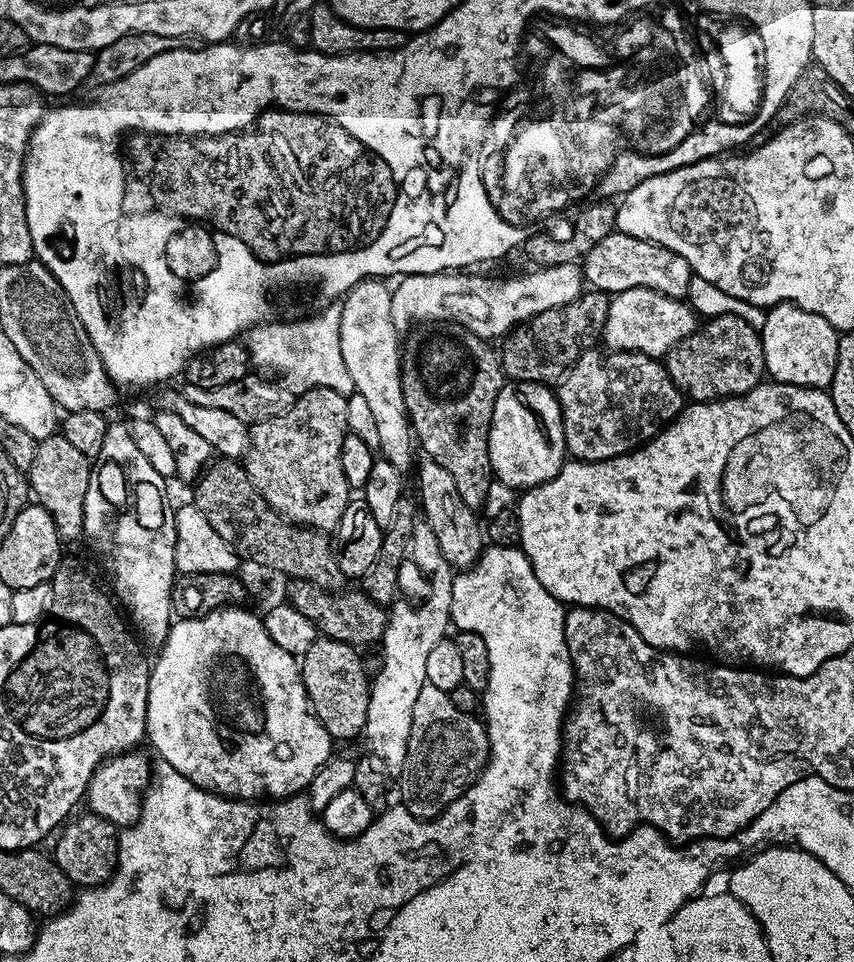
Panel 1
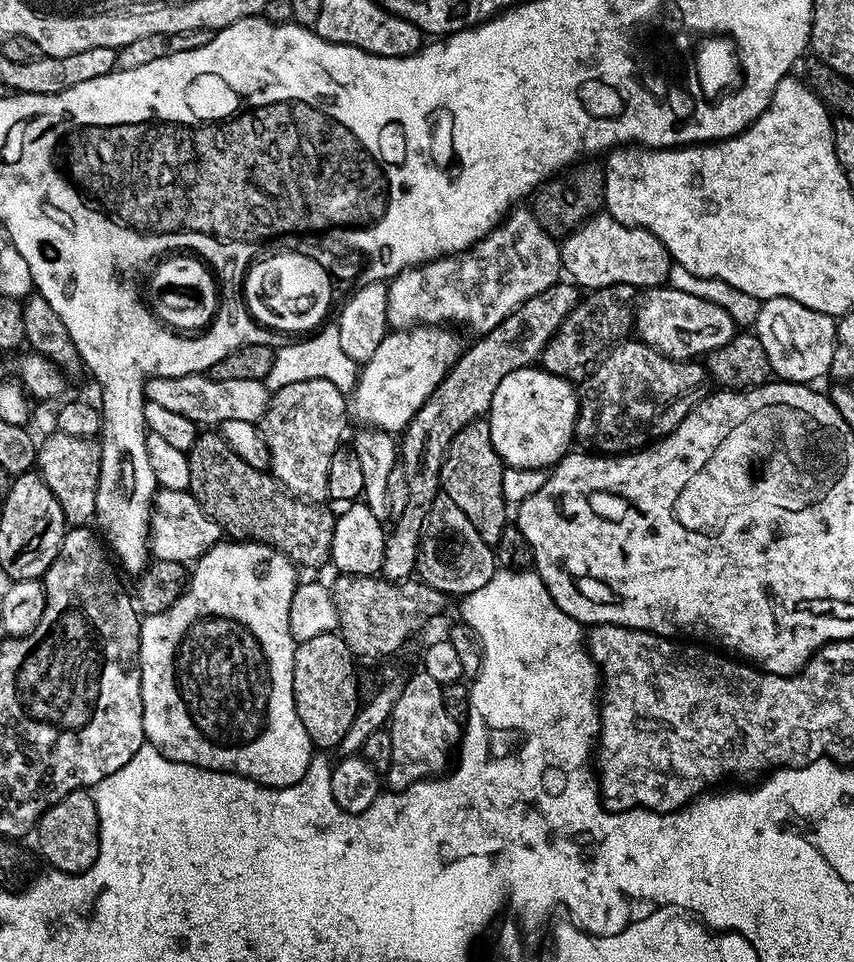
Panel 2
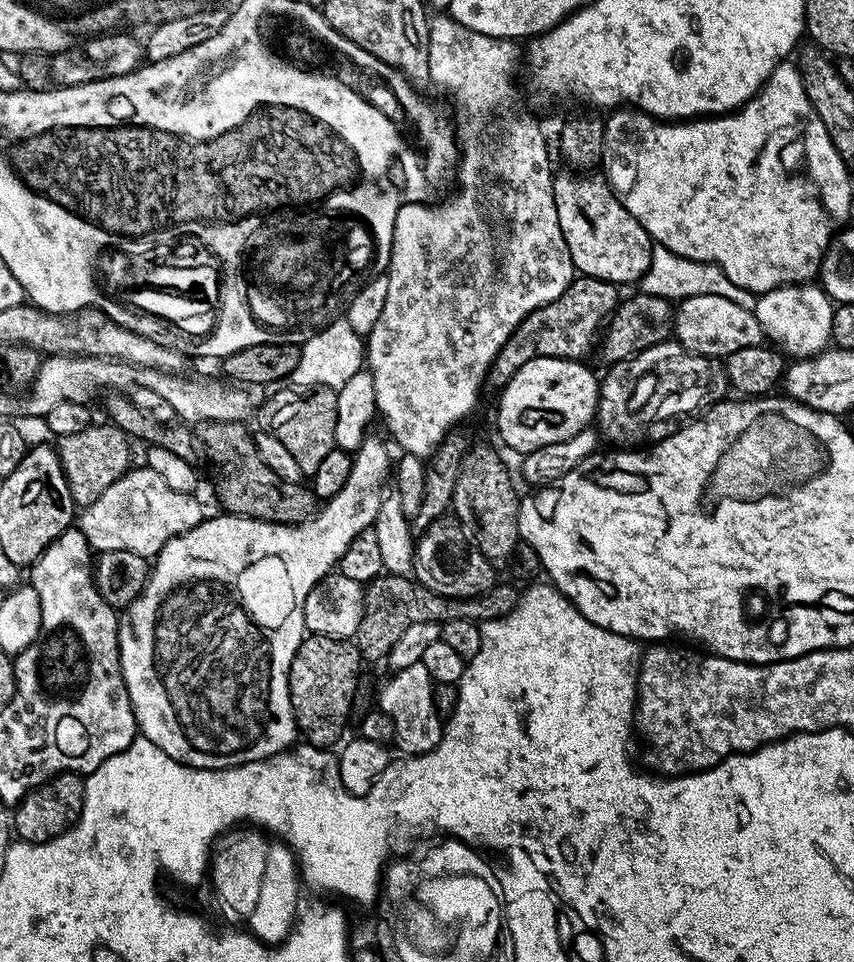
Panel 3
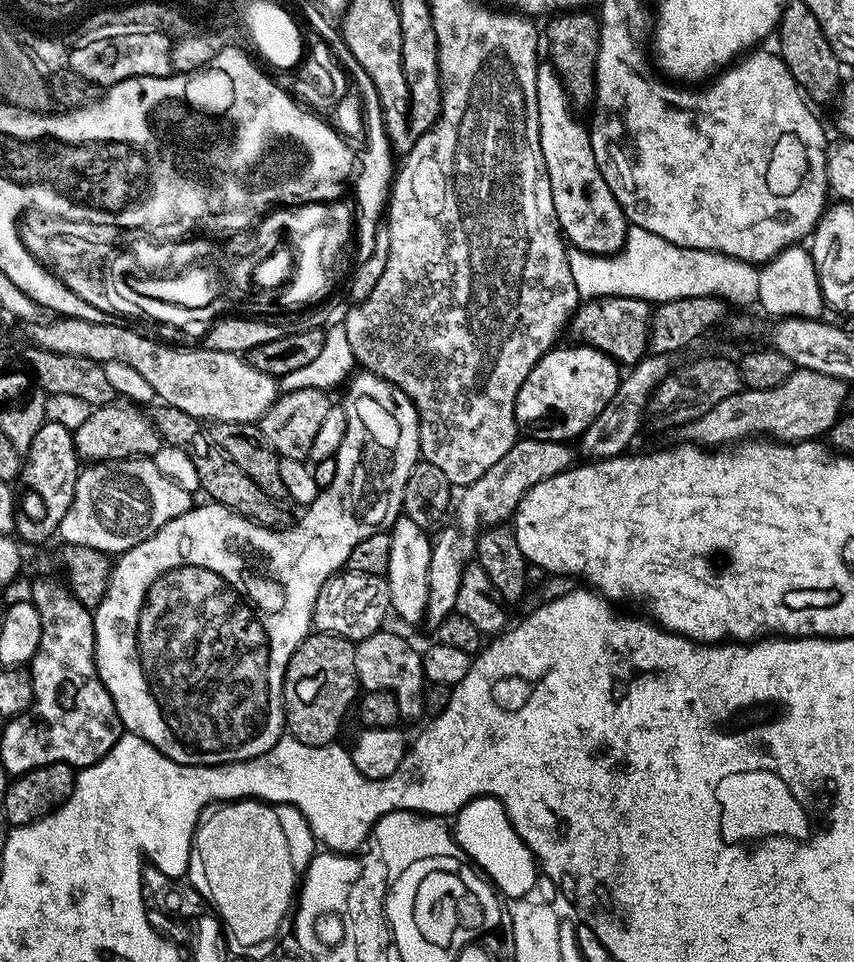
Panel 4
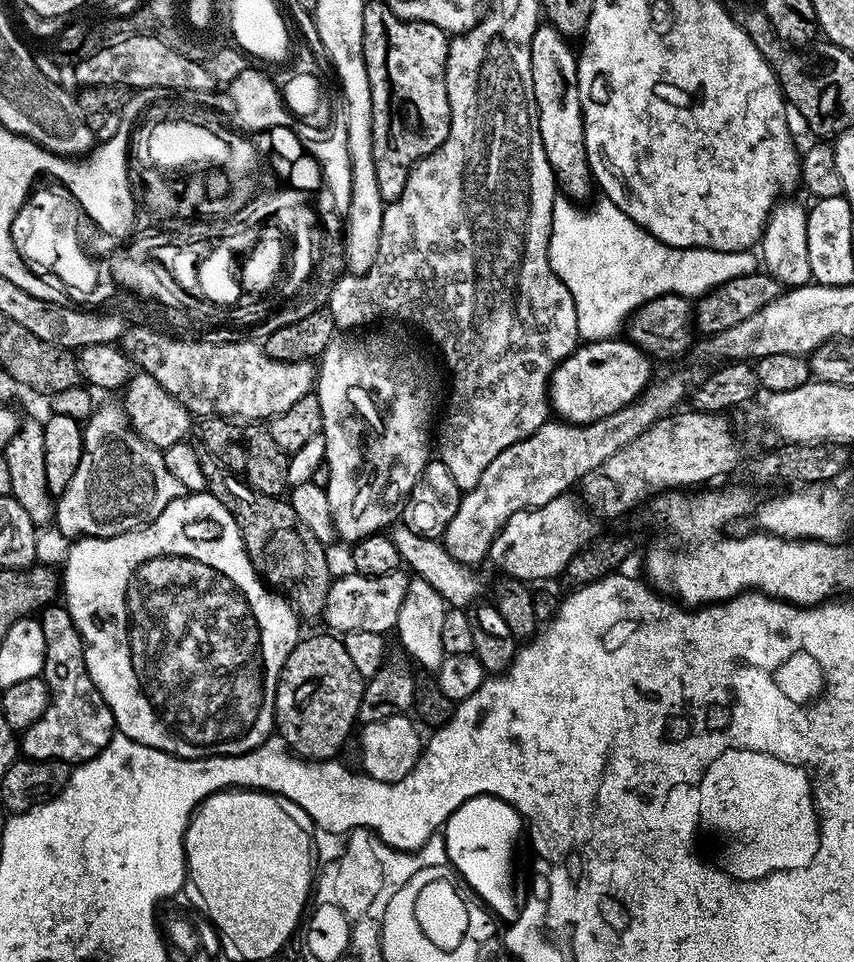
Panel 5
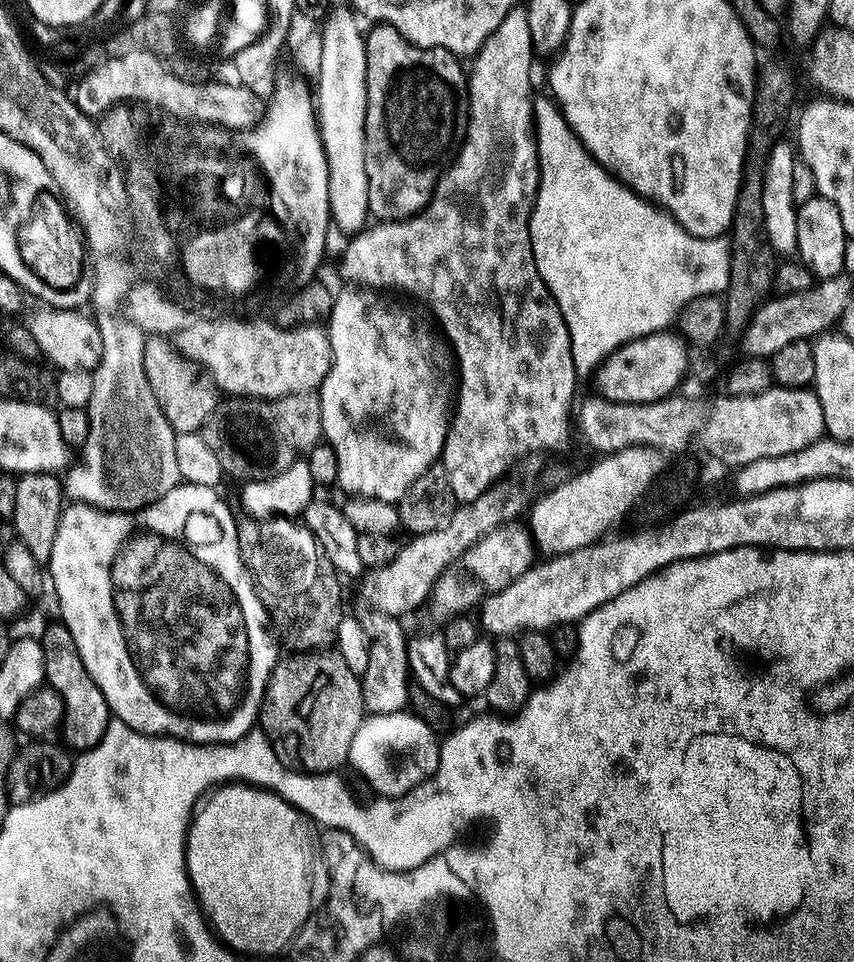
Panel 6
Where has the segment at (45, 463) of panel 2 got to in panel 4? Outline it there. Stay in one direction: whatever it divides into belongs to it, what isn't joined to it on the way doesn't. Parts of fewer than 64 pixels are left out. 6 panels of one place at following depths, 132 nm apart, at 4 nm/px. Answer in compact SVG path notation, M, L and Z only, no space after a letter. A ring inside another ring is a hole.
M113 402L103 404L101 408L92 408L86 422L73 431L72 437L76 443L76 454L84 462L130 460L134 456L152 458L162 446L145 409L131 402Z

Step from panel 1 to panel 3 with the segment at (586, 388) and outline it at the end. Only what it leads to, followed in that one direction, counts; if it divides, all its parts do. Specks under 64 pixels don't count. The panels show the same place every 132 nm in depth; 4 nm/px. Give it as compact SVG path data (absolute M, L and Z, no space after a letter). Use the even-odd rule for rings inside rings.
M675 338L642 350L638 355L611 365L600 380L600 397L596 403L595 427L612 446L651 446L674 435L693 414L729 395L728 369L719 359L699 356L680 345Z

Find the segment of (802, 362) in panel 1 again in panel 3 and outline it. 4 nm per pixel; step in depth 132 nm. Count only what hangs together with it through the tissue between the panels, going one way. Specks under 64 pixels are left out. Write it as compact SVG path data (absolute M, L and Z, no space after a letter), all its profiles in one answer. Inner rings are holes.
M819 283L786 284L783 288L763 293L757 300L760 301L754 304L754 311L758 322L765 337L781 353L789 357L792 355L792 358L803 358L818 356L829 347L832 338L834 301Z

